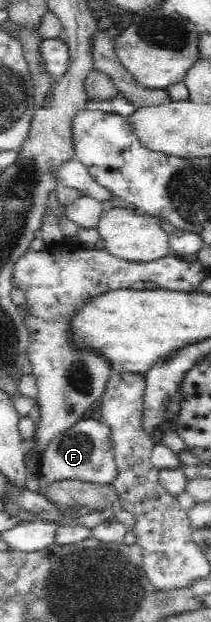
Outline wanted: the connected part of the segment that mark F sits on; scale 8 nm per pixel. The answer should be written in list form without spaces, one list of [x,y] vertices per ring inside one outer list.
[[[86,416],[74,426],[60,431],[48,441],[39,457],[37,466],[39,476],[48,483],[69,478],[80,479],[97,485],[112,485],[118,476],[118,465],[114,458],[110,427],[102,420]]]

